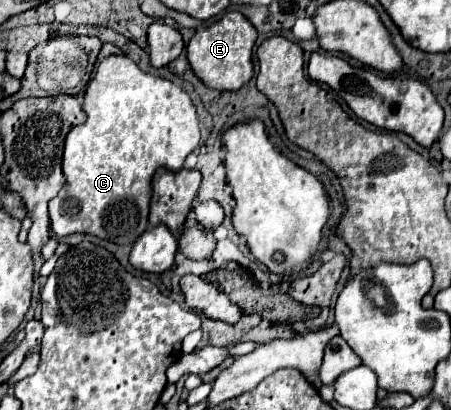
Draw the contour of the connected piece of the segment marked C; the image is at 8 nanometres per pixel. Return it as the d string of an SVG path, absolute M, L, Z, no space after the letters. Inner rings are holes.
M108 55L100 61L94 79L86 87L82 107L88 115L86 123L76 125L66 137L62 161L66 183L48 204L51 229L58 237L72 233L88 233L100 239L108 239L116 245L130 245L148 229L148 185L152 181L154 171L160 167L166 167L170 171L182 169L188 153L192 153L200 143L196 107L182 87L168 79L144 73L126 55Z

